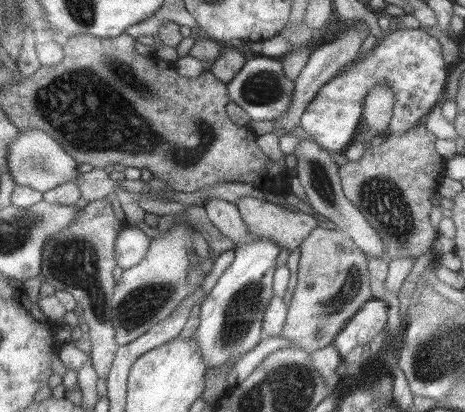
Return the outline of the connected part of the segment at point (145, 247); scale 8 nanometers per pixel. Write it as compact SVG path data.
M127 226L115 242L116 260L122 268L136 266L149 251L151 240L140 228Z

